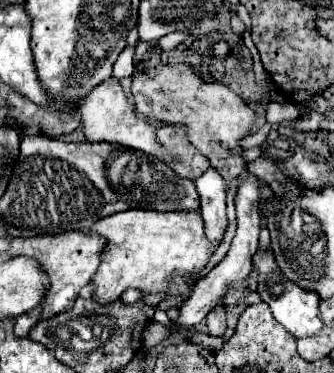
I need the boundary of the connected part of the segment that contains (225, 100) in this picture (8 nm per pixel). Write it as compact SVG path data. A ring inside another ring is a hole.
M152 52L136 66L130 90L140 114L162 124L182 124L188 130L188 140L210 160L210 166L220 172L228 190L246 166L238 140L252 132L256 122L254 110L224 84L204 82L188 64L162 64L158 52Z

